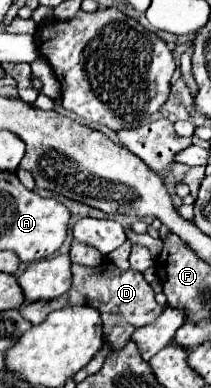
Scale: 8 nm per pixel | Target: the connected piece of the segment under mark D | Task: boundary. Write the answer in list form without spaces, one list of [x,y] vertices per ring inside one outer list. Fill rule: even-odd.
[[[104,263],[98,267],[84,267],[84,265],[74,265],[74,283],[72,289],[68,293],[64,293],[60,299],[52,299],[52,301],[40,301],[40,303],[24,303],[20,307],[20,315],[24,319],[28,319],[32,325],[38,325],[46,319],[46,315],[54,309],[62,309],[66,305],[90,305],[96,307],[102,315],[102,323],[104,323],[104,337],[110,341],[112,349],[122,349],[132,333],[138,327],[150,325],[154,323],[160,313],[162,307],[158,307],[158,303],[154,301],[154,291],[150,287],[150,283],[142,277],[142,273],[138,271],[120,271],[116,265],[112,263]]]

